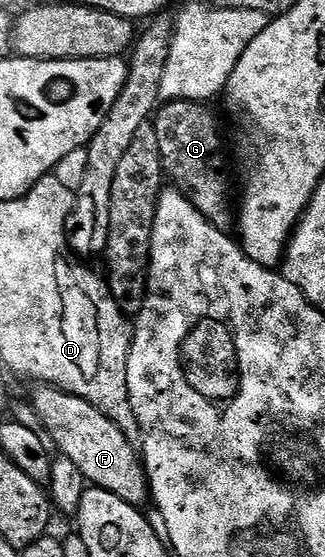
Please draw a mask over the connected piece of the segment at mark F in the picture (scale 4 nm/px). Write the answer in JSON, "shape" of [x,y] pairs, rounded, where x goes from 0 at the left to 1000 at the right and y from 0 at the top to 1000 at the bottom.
{"shape":[[[120,693],[111,698],[89,711],[89,720],[123,747],[138,772],[160,783],[178,817],[212,822],[212,829],[225,829],[225,837],[249,844],[271,871],[317,876],[335,887],[360,887],[360,894],[418,908],[452,901],[452,844],[418,799],[391,790],[385,779],[372,779],[366,767],[323,750],[311,736],[262,722],[262,715],[215,711],[209,704],[154,693]]]}

